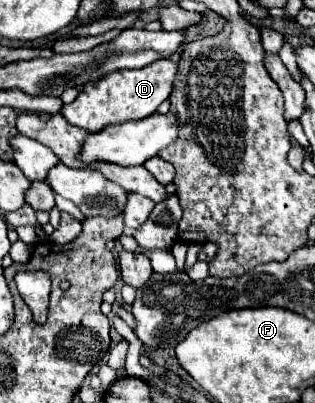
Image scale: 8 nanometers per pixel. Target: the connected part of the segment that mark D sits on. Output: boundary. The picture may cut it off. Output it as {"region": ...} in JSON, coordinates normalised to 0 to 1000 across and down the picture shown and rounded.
{"region":[[[537,146],[492,151],[454,171],[390,171],[365,176],[308,206],[276,206],[263,226],[244,236],[244,246],[225,261],[206,261],[194,270],[200,290],[270,320],[270,325],[321,325],[340,310],[371,310],[422,295],[460,295],[467,285],[492,280],[498,266],[543,236],[549,201],[562,181],[562,156]]]}

